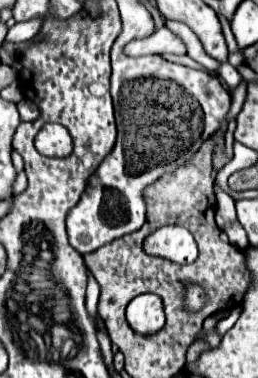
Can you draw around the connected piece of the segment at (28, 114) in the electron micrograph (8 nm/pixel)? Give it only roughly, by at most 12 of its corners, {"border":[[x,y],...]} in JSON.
{"border":[[20,101],[17,109],[21,121],[36,120],[40,115],[32,101]]}

